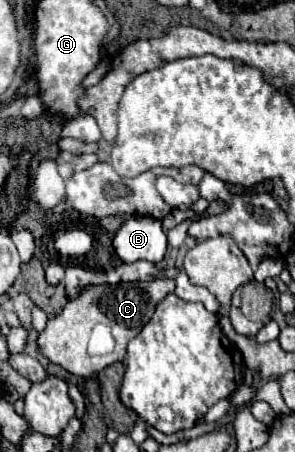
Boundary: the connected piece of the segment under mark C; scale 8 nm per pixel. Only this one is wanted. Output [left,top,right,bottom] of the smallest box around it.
[38,278,176,376]

